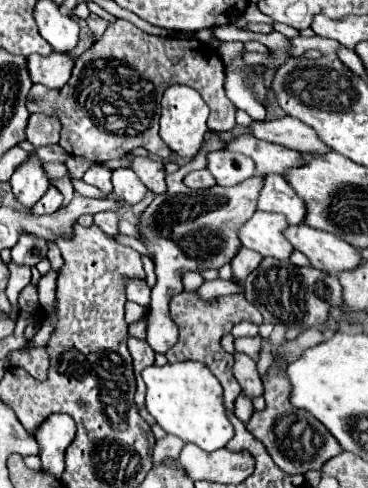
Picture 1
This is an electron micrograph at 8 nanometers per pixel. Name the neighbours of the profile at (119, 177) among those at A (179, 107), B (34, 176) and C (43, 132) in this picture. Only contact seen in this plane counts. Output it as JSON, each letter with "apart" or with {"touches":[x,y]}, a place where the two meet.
{"A":"apart","B":"apart","C":"apart"}

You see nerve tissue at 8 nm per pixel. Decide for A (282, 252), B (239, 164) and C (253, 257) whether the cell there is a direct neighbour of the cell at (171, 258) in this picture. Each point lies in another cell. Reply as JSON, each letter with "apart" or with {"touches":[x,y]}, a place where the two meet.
{"A":{"touches":[241,225]},"B":{"touches":[236,183]},"C":{"touches":[235,253]}}

